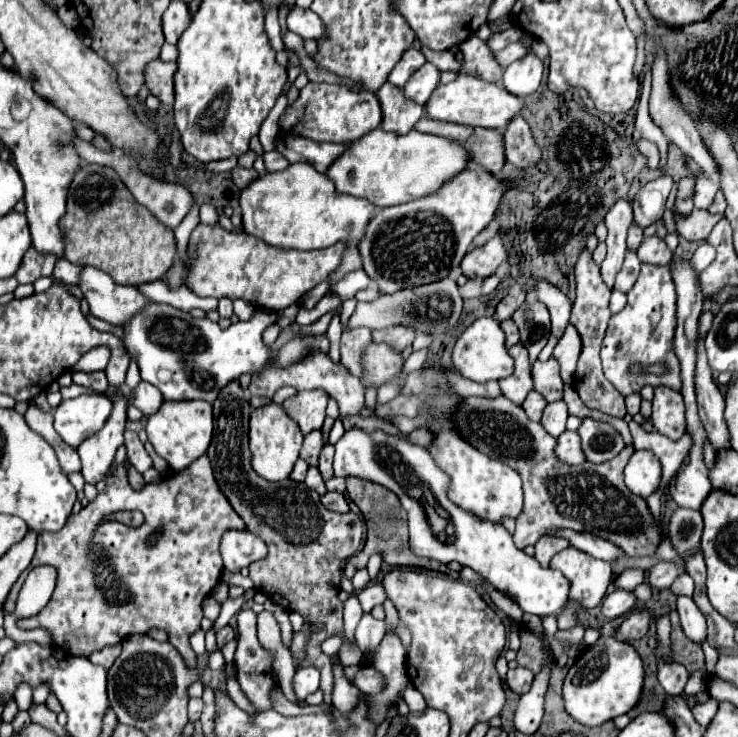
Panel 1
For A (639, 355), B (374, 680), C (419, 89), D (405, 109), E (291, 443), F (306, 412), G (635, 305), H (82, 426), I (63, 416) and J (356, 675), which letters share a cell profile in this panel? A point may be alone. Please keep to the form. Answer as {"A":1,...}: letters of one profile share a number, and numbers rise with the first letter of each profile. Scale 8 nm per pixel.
{"A":1,"B":2,"C":3,"D":4,"E":5,"F":6,"G":1,"H":7,"I":7,"J":2}

